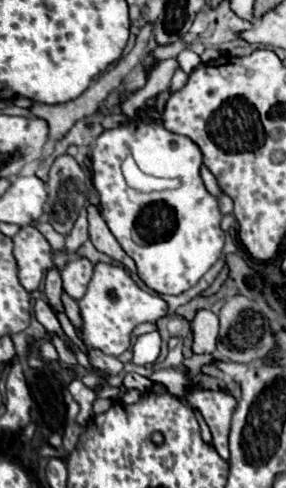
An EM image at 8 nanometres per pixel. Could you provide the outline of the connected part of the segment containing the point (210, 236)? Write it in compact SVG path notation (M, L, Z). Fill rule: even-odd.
M138 117L126 121L120 127L98 135L92 147L92 179L100 195L100 213L120 247L134 259L138 277L158 295L180 295L188 291L222 255L222 213L218 209L218 199L204 187L200 165L200 149L188 137L164 129L156 119ZM126 157L132 157L148 175L180 179L178 189L140 193L128 187L122 175L122 161Z

